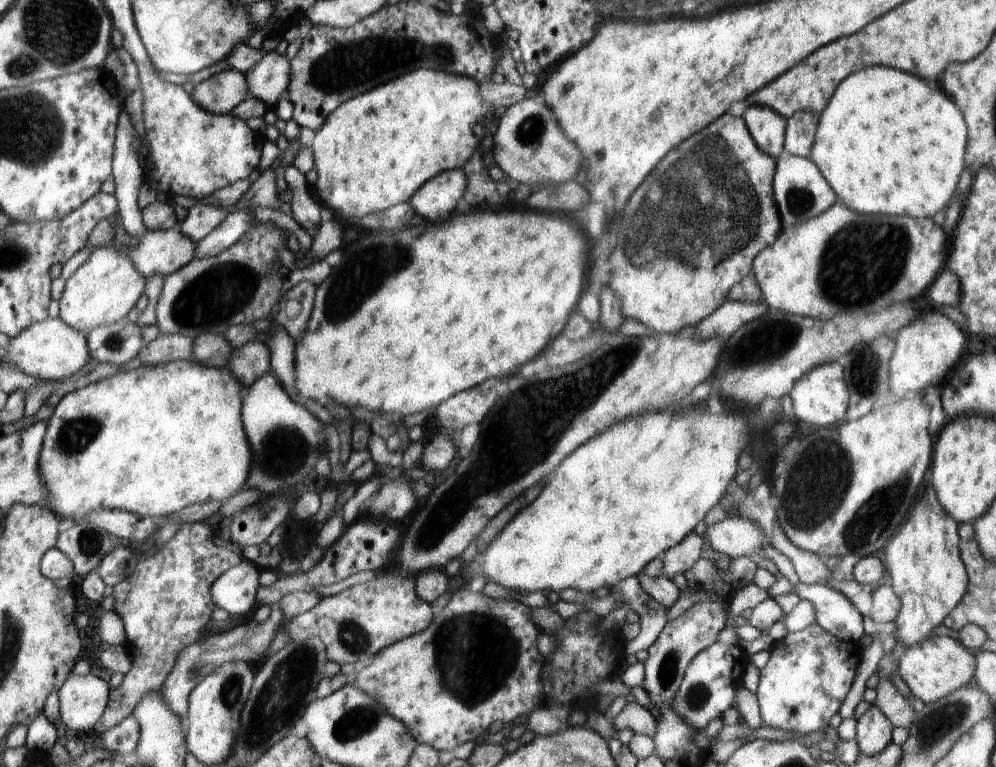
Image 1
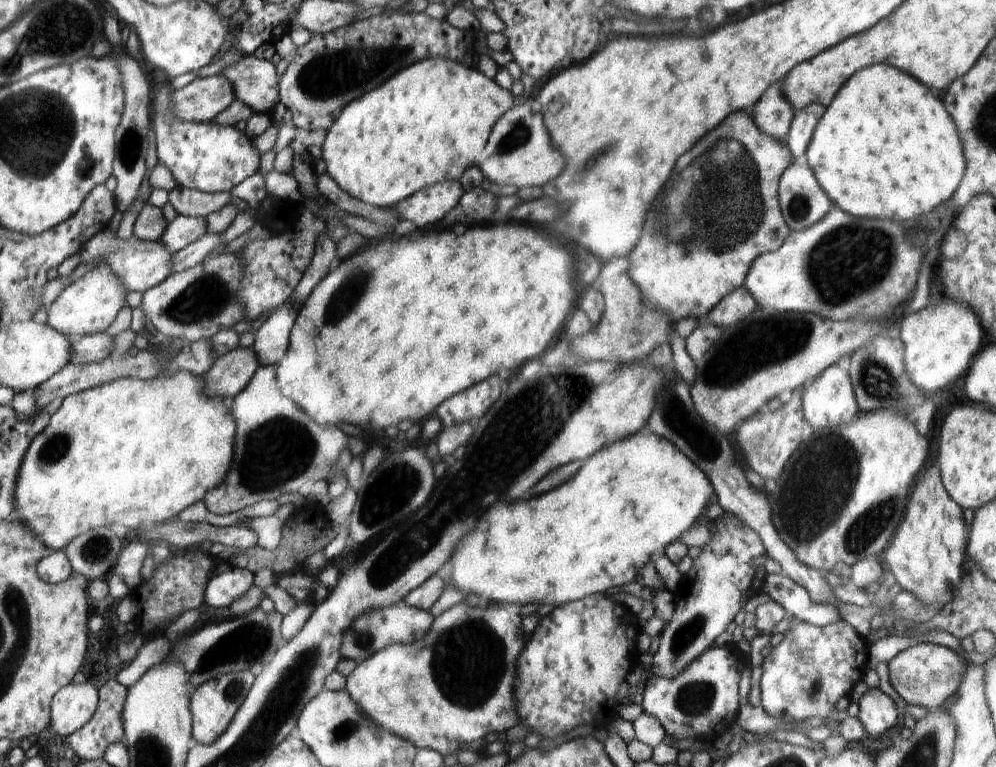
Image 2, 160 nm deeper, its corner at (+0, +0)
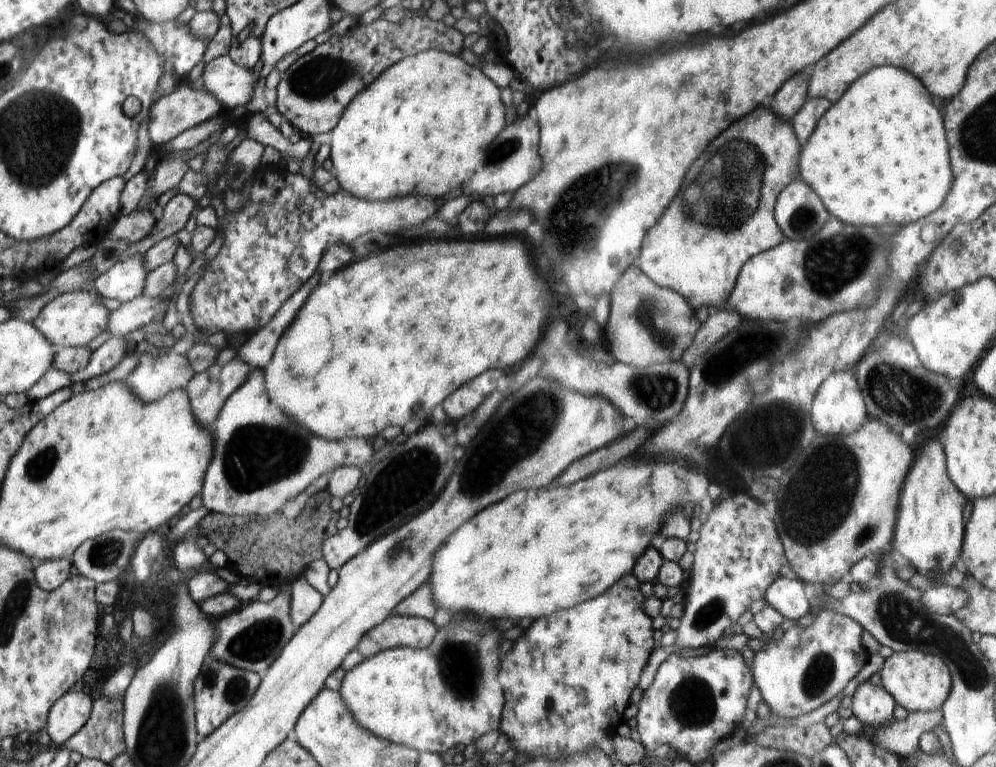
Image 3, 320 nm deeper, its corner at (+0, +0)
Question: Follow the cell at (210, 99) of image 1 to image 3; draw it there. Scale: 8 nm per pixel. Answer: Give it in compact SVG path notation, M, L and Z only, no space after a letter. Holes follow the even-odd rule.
M178 86L171 94L161 95L159 101L152 105L150 121L148 121L148 134L152 144L156 144L156 146L167 144L168 141L174 140L179 134L193 126L202 125L206 120L210 121L212 116L218 116L225 111L215 95L204 92L204 88L197 89L198 92L190 86Z

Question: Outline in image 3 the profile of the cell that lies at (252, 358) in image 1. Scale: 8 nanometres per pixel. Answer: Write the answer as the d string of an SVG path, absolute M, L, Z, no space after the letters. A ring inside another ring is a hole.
M234 358L225 365L211 364L206 372L194 374L191 384L187 386L187 393L191 399L191 409L194 411L195 419L201 427L207 431L212 430L214 422L218 420L223 405L226 404L231 394L248 379L247 374L252 371L244 361Z

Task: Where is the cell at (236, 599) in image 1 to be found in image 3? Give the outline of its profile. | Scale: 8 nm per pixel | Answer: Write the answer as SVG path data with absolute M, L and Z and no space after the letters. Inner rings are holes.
M198 571L189 582L189 593L191 597L200 604L202 600L227 592L230 582L236 580L236 576L229 572Z

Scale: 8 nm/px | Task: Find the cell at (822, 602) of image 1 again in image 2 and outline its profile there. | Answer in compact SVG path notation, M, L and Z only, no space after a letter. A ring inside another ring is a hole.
M764 573L761 577L761 591L768 594L788 614L798 621L823 627L834 621L842 621L837 609L830 605L819 605L812 602L810 593L782 574Z

